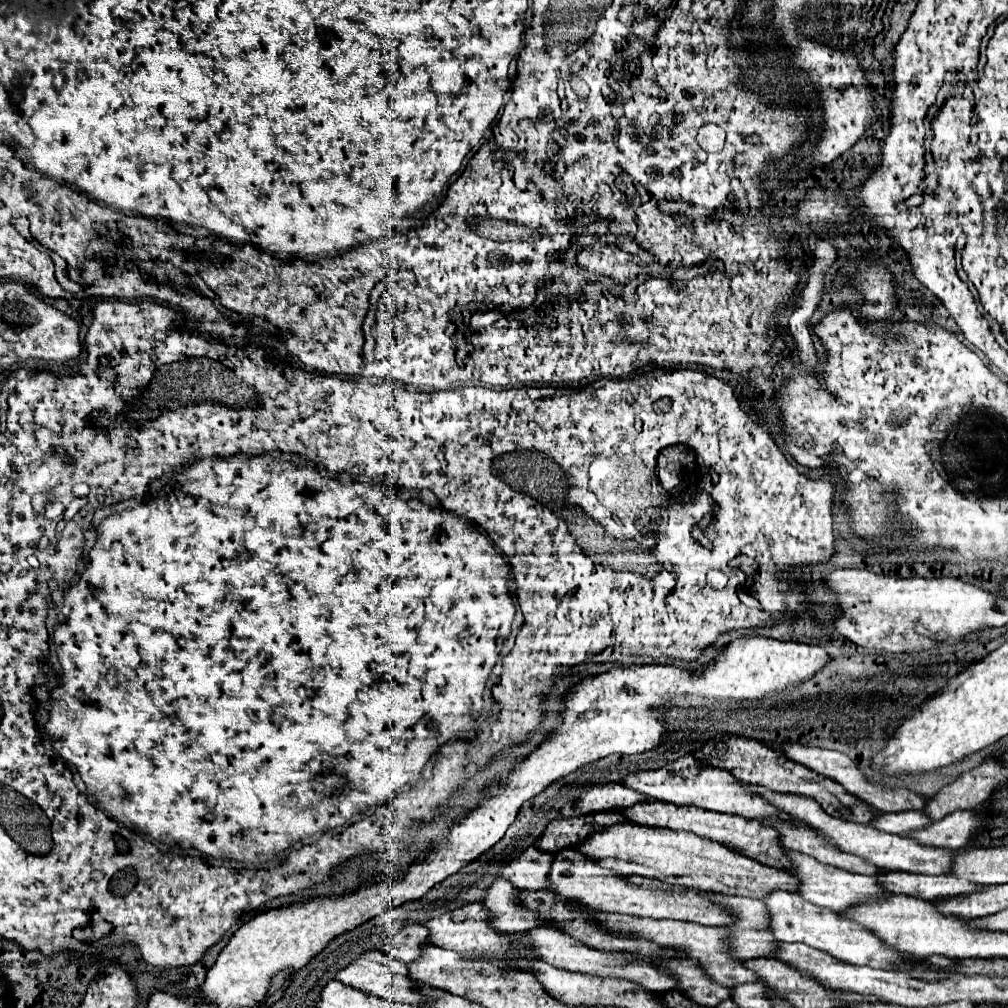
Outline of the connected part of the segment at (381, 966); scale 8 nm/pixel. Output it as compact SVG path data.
M364 952L360 956L356 956L346 968L338 970L336 976L334 976L338 982L346 984L346 986L352 986L356 990L362 990L366 994L372 994L372 996L380 996L380 998L386 998L386 1000L394 1000L394 1002L406 1002L406 1004L420 1004L422 1002L422 996L416 992L414 988L414 982L408 978L408 968L404 962L398 962L394 958L390 958L388 954L384 952Z

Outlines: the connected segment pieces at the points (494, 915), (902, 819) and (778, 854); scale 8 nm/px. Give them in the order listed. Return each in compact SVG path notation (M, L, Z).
M496 878L488 888L480 904L490 914L490 924L498 932L522 932L532 930L538 926L550 926L546 920L538 918L536 914L530 914L518 906L516 888L504 878Z
M894 812L894 814L878 814L874 816L874 820L870 822L874 828L890 832L890 834L908 834L916 828L928 826L930 818L926 818L926 814L922 812Z
M644 800L638 802L634 806L622 808L618 810L622 816L630 818L630 822L642 824L642 826L664 826L670 830L684 830L684 832L692 832L696 836L714 840L724 844L726 848L746 854L766 866L774 866L774 868L786 868L790 866L790 862L786 862L786 856L782 854L782 844L778 840L778 832L770 826L764 826L758 820L748 820L742 816L734 816L734 814L720 814L720 812L710 812L710 810L702 810L702 808L692 808L692 806L676 806L676 804L668 804L662 800Z

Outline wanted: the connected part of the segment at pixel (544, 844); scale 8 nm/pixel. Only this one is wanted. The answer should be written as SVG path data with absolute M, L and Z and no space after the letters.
M588 816L552 820L546 826L544 834L534 842L534 846L542 852L562 850L562 846L574 846L574 842L582 842L582 838L586 838L586 834L592 834L594 830L600 830L600 826L592 824Z

